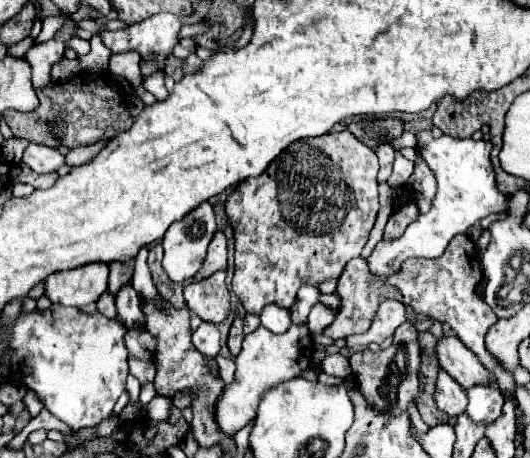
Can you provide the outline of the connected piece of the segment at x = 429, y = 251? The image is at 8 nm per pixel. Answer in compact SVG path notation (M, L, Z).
M421 130L415 134L417 138L417 152L427 162L429 170L433 172L437 180L437 194L431 202L431 210L427 214L417 216L415 222L411 222L405 232L395 240L381 240L371 256L367 258L369 272L379 278L387 278L395 272L399 272L401 264L407 258L439 258L453 236L465 234L469 226L477 224L489 214L503 212L507 206L509 196L501 194L495 184L495 172L491 168L489 152L491 142L485 140L459 140L443 134L440 138L433 138L429 130Z

